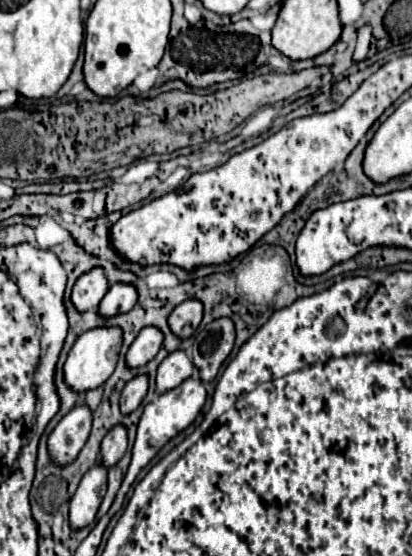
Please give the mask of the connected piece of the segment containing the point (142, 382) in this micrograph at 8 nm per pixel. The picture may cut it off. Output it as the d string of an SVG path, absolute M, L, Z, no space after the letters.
M137 375L137 377L133 377L133 379L125 385L125 389L123 389L123 393L121 393L121 411L123 411L123 413L135 411L135 409L141 405L143 397L147 395L147 389L149 389L149 377L147 377L147 375Z

